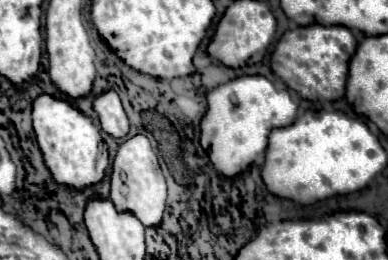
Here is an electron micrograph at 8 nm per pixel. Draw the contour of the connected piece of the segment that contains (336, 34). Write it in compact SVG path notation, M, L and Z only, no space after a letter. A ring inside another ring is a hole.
M307 25L285 31L279 39L273 55L271 69L303 99L309 101L333 101L345 95L349 59L355 53L355 37L343 25Z

